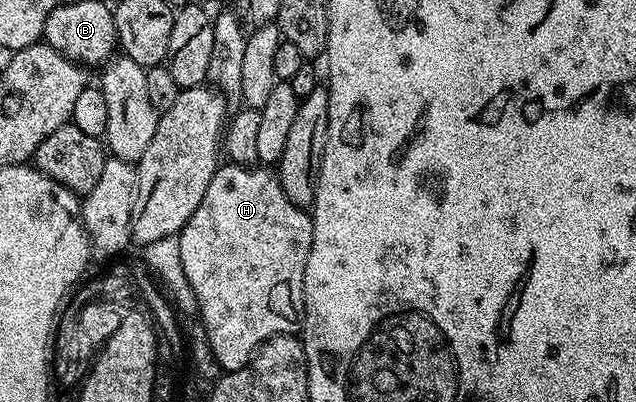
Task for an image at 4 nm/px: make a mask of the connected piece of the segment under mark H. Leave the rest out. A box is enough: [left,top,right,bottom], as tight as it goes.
[178,162,313,372]

